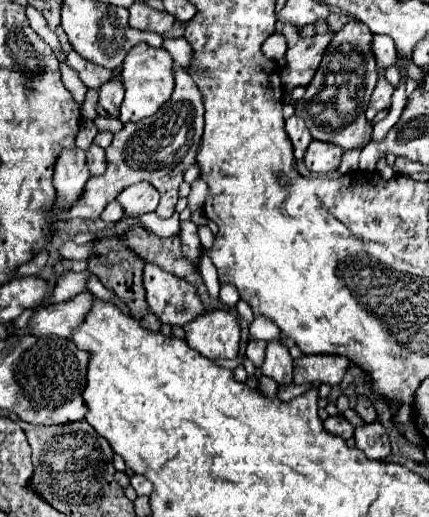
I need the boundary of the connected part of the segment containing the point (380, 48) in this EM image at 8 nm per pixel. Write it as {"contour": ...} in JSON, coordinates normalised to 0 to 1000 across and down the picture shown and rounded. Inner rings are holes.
{"contour":[[[872,68],[872,106],[890,133],[923,126],[923,91],[918,79],[900,68]]]}

